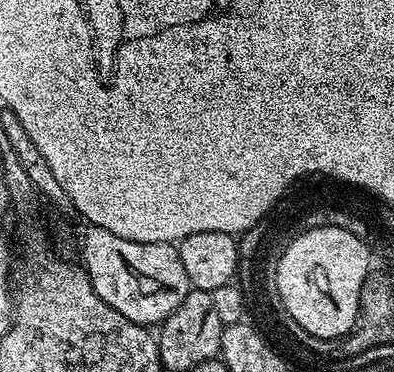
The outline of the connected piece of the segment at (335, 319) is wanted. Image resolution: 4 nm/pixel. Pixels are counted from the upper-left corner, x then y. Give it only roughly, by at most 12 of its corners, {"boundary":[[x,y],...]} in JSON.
{"boundary":[[307,230],[277,263],[294,323],[328,342],[355,327],[370,245]]}

